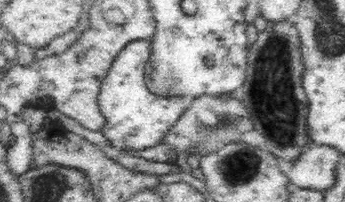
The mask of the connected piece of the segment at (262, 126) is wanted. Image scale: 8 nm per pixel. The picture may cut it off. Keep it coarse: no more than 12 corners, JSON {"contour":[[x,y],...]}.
{"contour":[[268,23],[248,48],[239,98],[266,150],[311,142],[300,34]]}

